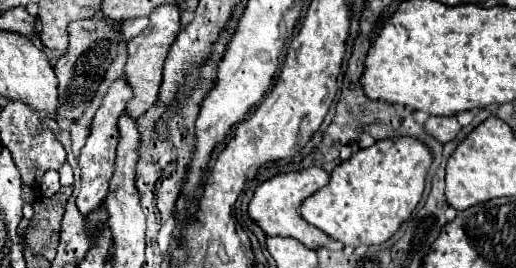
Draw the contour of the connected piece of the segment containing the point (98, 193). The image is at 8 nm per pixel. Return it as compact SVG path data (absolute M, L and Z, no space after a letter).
M119 78L107 92L107 96L103 98L101 108L97 110L93 124L91 124L91 134L87 138L87 144L81 150L81 158L79 158L79 166L81 166L81 192L77 196L77 208L81 212L81 216L91 214L93 210L97 210L103 202L103 198L107 196L109 190L109 180L111 180L111 172L113 172L113 162L115 162L115 152L117 152L117 144L119 144L119 128L117 122L121 118L121 114L127 108L127 102L131 100L133 92L127 88L127 82L123 78Z

